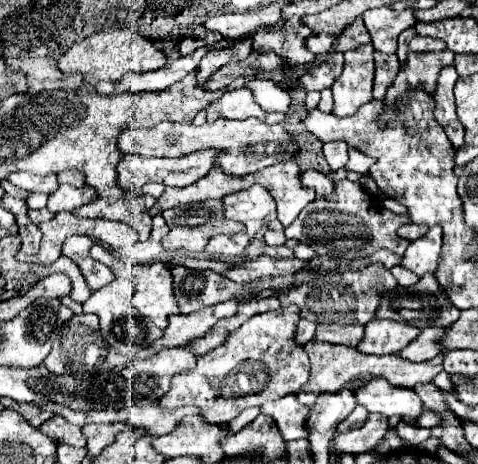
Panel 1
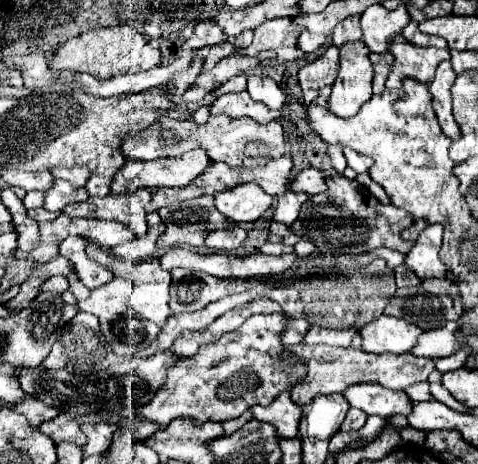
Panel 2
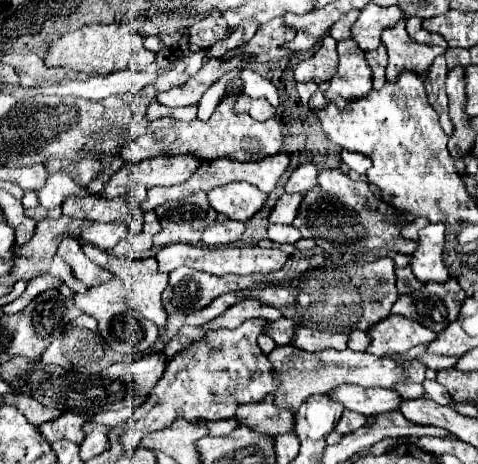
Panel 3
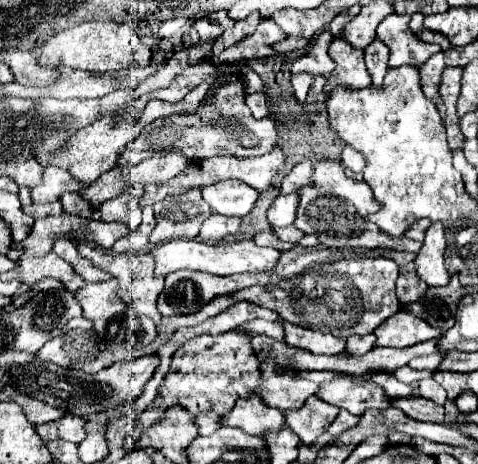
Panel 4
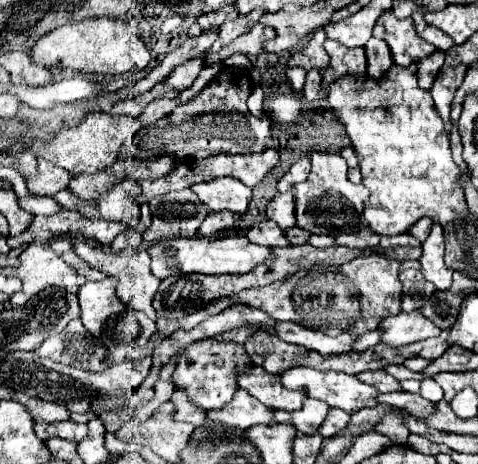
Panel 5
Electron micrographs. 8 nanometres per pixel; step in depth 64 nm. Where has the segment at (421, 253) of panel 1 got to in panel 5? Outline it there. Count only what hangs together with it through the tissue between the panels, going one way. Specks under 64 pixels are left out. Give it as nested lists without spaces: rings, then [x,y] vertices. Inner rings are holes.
[[[434,224],[428,238],[422,244],[422,256],[418,258],[422,276],[432,282],[438,290],[448,290],[452,286],[454,270],[446,268],[444,264],[444,236],[442,226]]]

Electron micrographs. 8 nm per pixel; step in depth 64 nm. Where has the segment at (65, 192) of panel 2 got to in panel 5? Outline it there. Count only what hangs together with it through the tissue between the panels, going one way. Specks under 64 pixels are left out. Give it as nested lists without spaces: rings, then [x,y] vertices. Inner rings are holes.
[[[38,160],[38,176],[28,180],[28,190],[30,194],[36,196],[52,196],[60,190],[68,188],[68,180],[70,180],[70,172],[64,168],[58,168],[46,160]]]

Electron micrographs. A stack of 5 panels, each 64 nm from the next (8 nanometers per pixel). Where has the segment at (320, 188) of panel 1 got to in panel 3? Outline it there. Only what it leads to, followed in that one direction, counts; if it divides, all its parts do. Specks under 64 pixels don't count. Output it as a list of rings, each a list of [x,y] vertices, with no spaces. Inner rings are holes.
[[[300,164],[286,182],[286,192],[300,192],[306,194],[318,184],[318,168],[314,164]]]

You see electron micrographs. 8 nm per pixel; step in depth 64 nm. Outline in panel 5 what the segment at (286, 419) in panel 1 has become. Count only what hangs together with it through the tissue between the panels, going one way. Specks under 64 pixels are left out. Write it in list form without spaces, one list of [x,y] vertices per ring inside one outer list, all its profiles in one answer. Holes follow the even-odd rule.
[[[238,390],[226,408],[210,410],[208,418],[238,430],[248,430],[256,424],[274,424],[274,410],[248,396],[248,392]]]

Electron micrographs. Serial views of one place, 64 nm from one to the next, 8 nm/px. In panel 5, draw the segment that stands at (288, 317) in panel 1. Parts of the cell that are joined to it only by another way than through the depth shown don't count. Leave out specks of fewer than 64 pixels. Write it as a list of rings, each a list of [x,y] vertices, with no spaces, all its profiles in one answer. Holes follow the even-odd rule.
[[[206,338],[206,340],[192,342],[176,358],[176,370],[172,374],[172,384],[176,388],[182,388],[194,406],[202,410],[220,410],[232,400],[234,392],[238,390],[236,376],[248,372],[250,368],[252,364],[248,364],[248,352],[244,352],[242,344]]]

